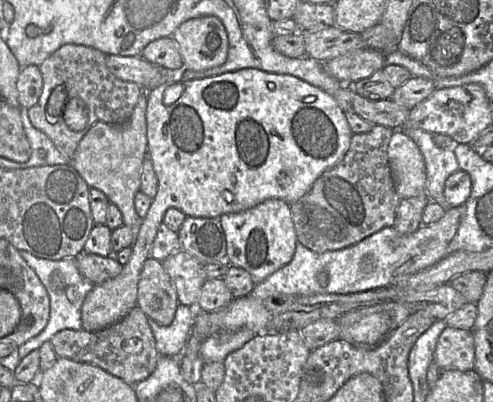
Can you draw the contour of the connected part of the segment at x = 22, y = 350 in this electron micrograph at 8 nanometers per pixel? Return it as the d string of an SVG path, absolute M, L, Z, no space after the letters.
M18 250L25 262L35 271L36 275L44 285L49 296L49 320L45 328L36 336L29 339L18 347L20 360L31 351L39 349L40 346L49 341L57 332L63 329L82 330L81 308L87 294L92 290L94 284L86 279L78 270L75 258L64 258L61 260L49 260L38 258L31 253Z

